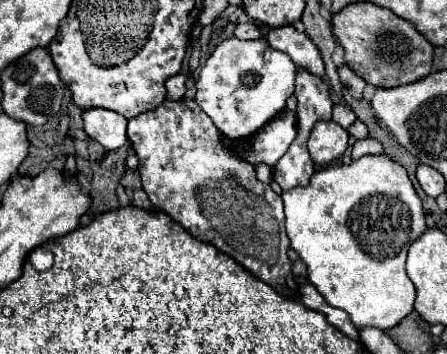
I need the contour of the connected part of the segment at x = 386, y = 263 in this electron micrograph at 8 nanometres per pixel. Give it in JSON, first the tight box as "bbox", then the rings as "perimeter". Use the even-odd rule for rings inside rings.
{"bbox":[282,155,428,329],"perimeter":[[[364,155],[350,165],[318,169],[306,187],[282,193],[286,211],[286,233],[290,247],[308,267],[308,279],[328,305],[346,311],[352,323],[362,327],[390,329],[414,311],[416,291],[406,275],[406,251],[428,229],[422,201],[412,181],[388,155]]]}

